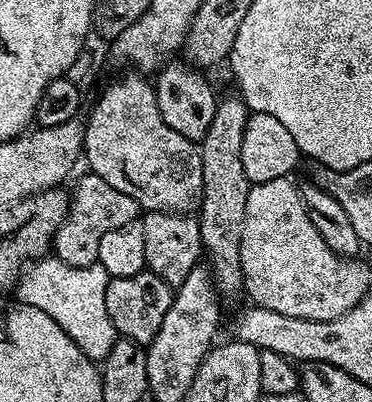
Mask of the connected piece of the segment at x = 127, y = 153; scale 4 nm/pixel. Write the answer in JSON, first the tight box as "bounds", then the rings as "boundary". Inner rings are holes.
{"bounds":[83,72,202,215],"boundary":[[[128,72],[132,74],[124,74],[117,82],[112,82],[100,94],[100,99],[92,106],[88,118],[84,122],[84,153],[83,157],[88,158],[87,169],[91,173],[102,176],[106,180],[106,184],[110,184],[113,188],[118,188],[118,192],[126,192],[126,196],[130,196],[130,200],[134,200],[140,205],[141,211],[166,212],[167,214],[186,214],[191,215],[193,212],[199,211],[200,201],[202,200],[202,156],[200,155],[200,147],[197,143],[191,142],[186,136],[182,136],[178,132],[174,132],[174,128],[170,128],[170,124],[166,124],[166,120],[162,120],[162,116],[158,112],[158,100],[156,92],[151,81],[148,82],[147,77],[141,76],[136,72]]]}

